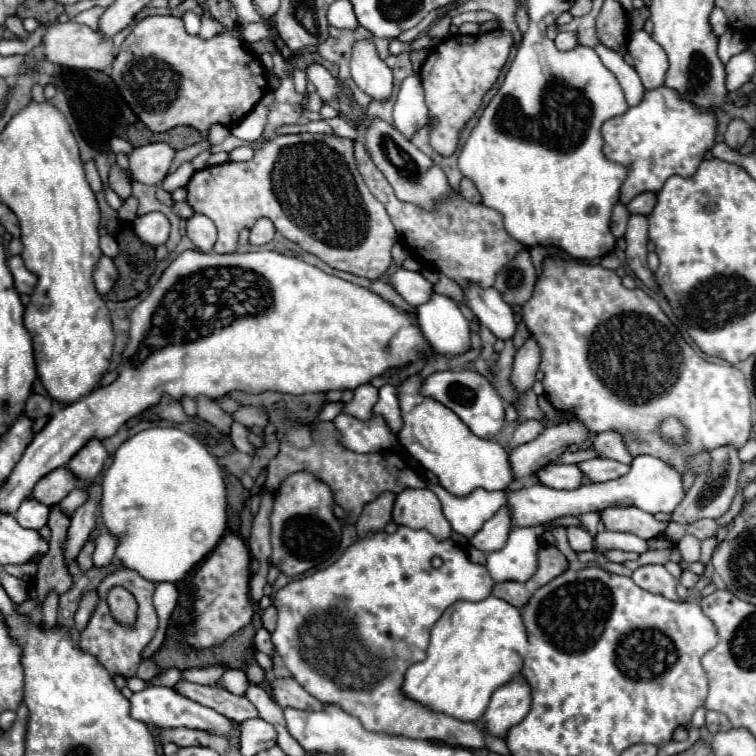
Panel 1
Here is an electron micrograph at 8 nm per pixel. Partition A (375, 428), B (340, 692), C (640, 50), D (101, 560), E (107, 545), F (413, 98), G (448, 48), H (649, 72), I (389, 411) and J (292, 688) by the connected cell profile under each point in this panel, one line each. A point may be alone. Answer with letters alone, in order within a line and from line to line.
A
B
C H
D E
F
G
I
J

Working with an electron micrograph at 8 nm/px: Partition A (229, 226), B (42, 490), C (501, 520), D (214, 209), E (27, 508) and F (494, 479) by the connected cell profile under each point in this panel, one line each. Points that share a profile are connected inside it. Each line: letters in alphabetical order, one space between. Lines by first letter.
A D
B
C
E
F

